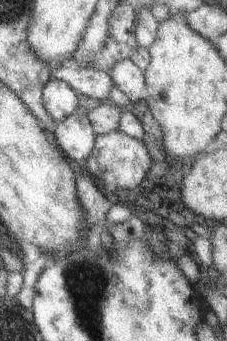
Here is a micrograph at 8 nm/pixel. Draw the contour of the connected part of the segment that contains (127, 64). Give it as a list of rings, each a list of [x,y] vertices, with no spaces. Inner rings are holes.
[[[131,58],[119,60],[108,74],[113,85],[127,95],[127,99],[134,103],[143,102],[147,97],[147,90],[142,71]]]

